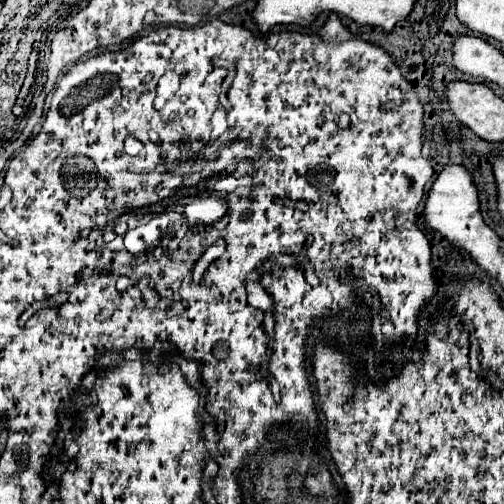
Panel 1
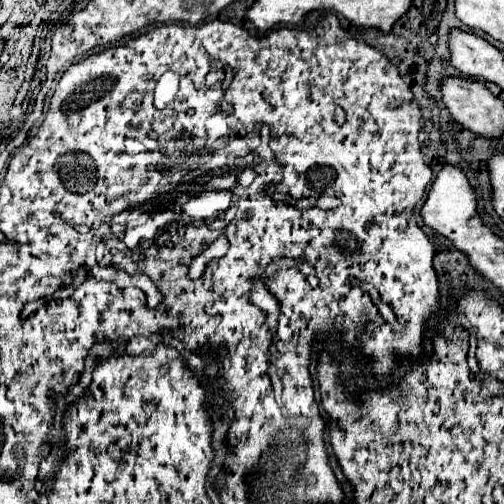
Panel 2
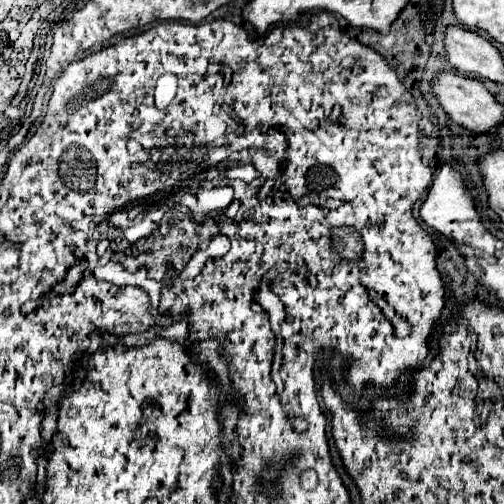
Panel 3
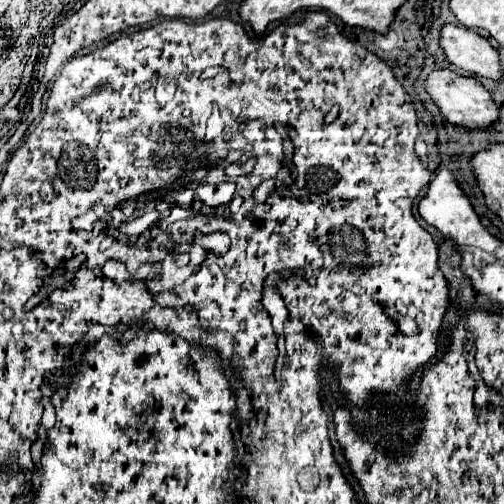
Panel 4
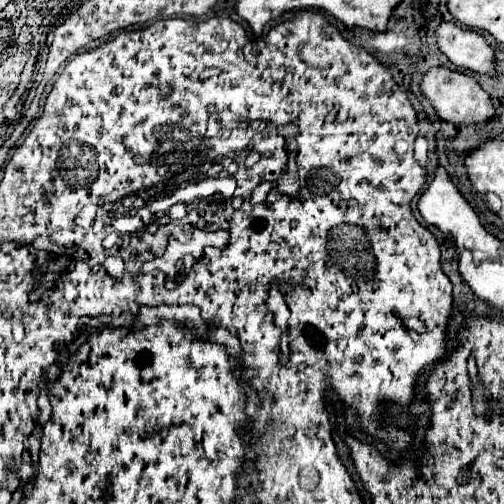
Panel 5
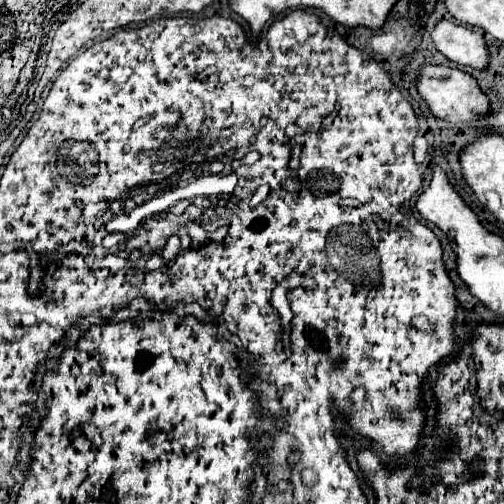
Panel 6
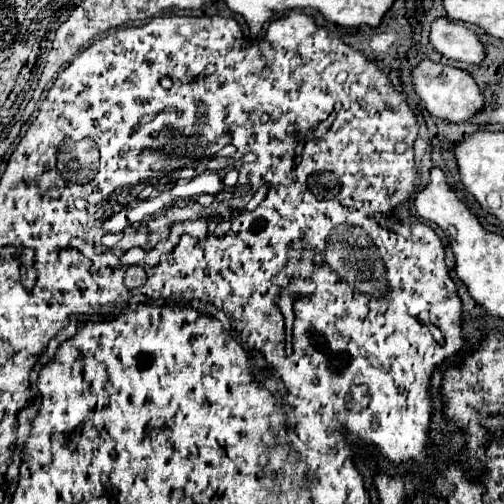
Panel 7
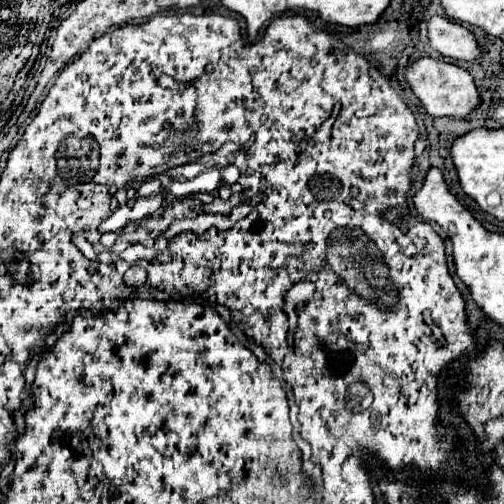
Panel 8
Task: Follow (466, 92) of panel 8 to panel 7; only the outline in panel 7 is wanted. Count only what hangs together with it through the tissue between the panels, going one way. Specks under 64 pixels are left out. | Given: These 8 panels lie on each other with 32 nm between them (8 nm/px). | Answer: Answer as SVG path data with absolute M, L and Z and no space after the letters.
M426 60L426 62L420 62L418 68L412 72L412 82L414 82L418 96L424 100L428 112L446 122L454 122L454 124L468 122L472 116L476 116L484 108L484 96L478 90L474 78L466 70L444 66L444 64L434 64Z

